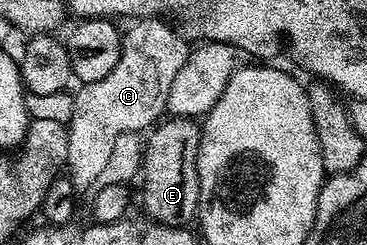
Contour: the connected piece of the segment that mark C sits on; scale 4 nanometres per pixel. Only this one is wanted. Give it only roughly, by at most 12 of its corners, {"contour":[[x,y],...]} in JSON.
{"contour":[[141,18],[74,94],[66,170],[84,192],[114,140],[161,121],[185,35]]}

